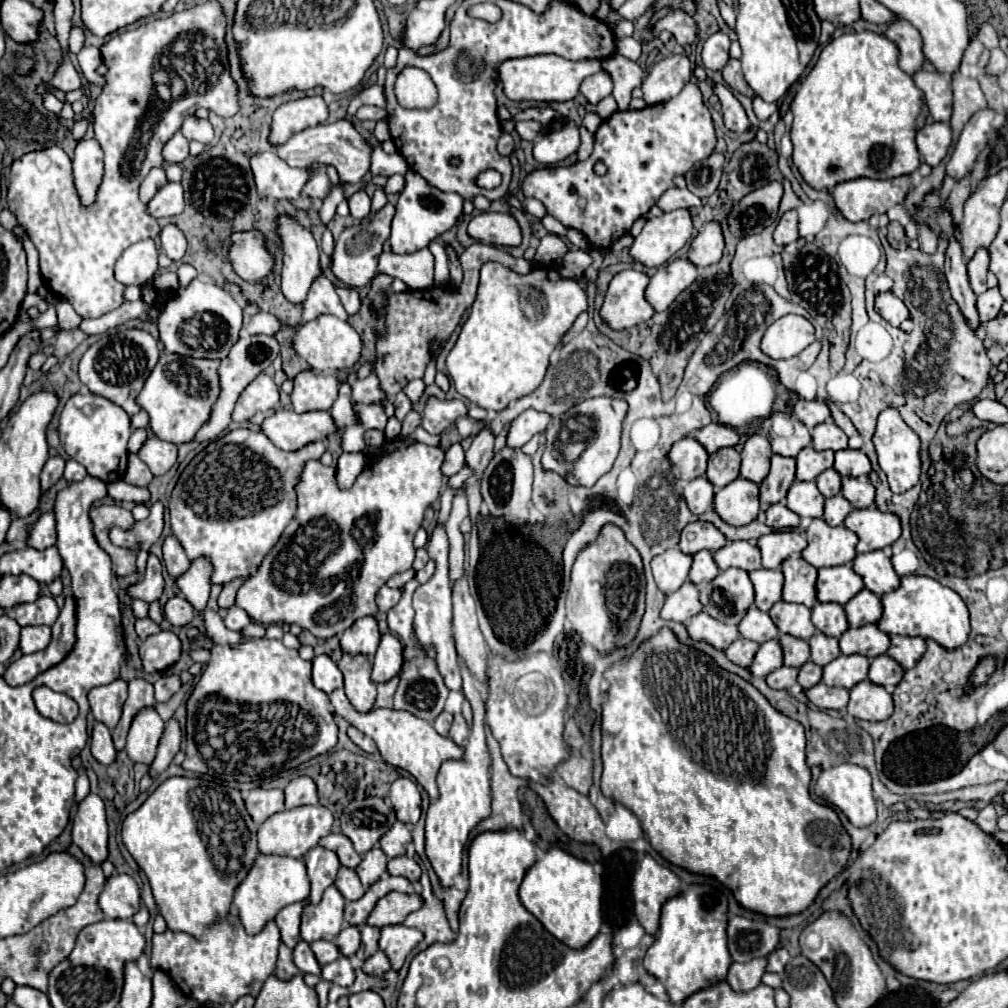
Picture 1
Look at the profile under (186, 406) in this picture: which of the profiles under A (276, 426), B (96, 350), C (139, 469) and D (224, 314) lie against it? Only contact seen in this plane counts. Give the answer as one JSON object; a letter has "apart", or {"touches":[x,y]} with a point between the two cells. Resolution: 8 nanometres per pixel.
{"A":"apart","B":{"touches":[145,381]},"C":"apart","D":{"touches":[191,356]}}

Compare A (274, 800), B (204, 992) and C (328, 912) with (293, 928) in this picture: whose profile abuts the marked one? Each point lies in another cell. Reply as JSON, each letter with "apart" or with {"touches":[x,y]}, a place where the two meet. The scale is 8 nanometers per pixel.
{"A":"apart","B":{"touches":[279,930]},"C":{"touches":[300,920]}}

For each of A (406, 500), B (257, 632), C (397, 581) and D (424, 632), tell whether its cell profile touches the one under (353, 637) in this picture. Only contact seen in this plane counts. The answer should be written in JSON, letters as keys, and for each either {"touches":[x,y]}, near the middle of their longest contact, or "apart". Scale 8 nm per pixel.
{"A":{"touches":[355,621]},"B":"apart","C":"apart","D":"apart"}

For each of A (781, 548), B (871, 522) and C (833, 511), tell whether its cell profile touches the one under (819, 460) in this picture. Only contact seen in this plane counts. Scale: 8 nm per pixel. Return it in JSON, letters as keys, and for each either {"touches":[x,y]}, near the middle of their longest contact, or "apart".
{"A":"apart","B":"apart","C":"apart"}

